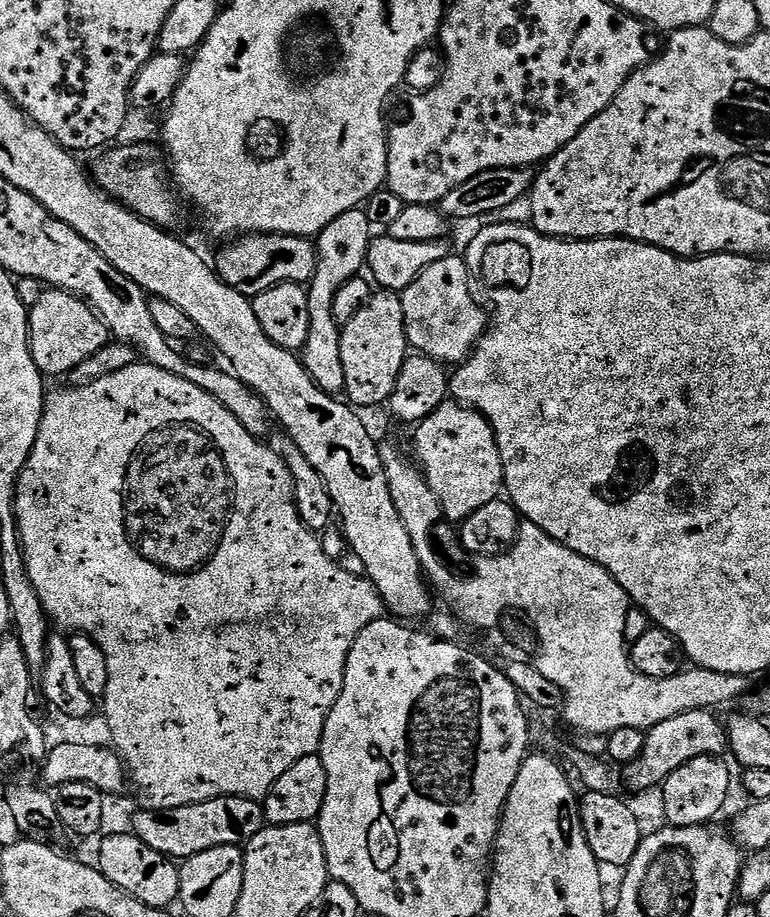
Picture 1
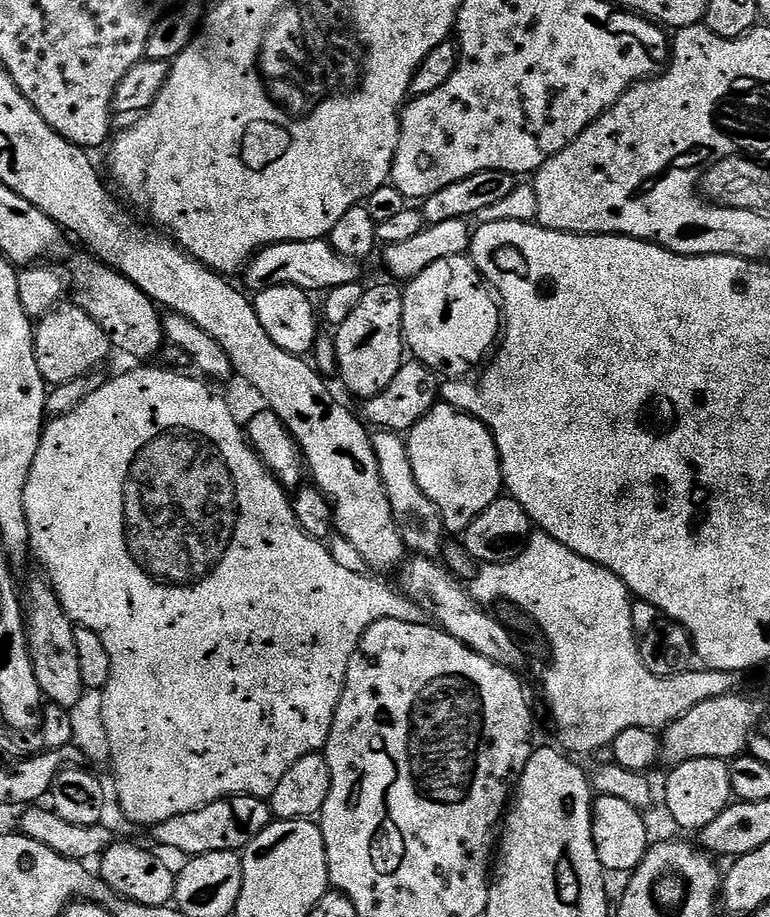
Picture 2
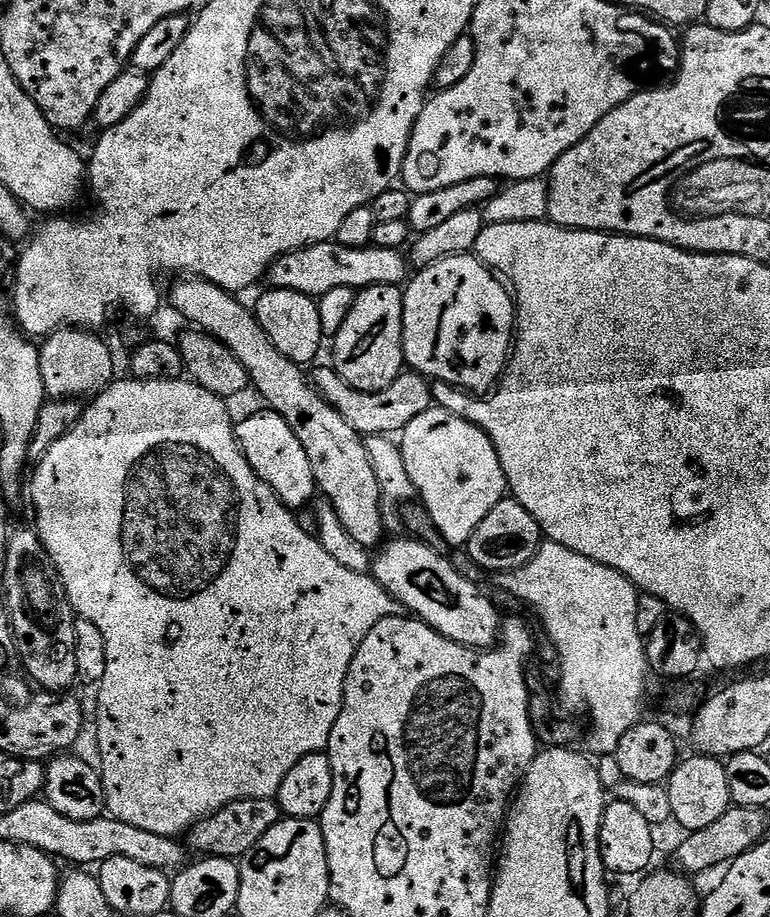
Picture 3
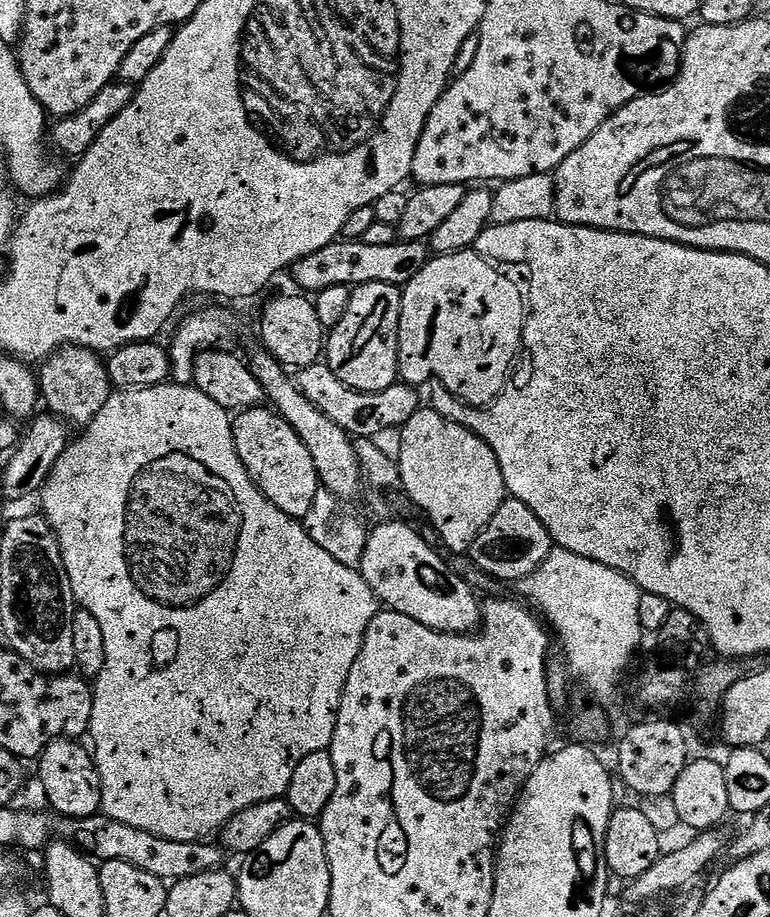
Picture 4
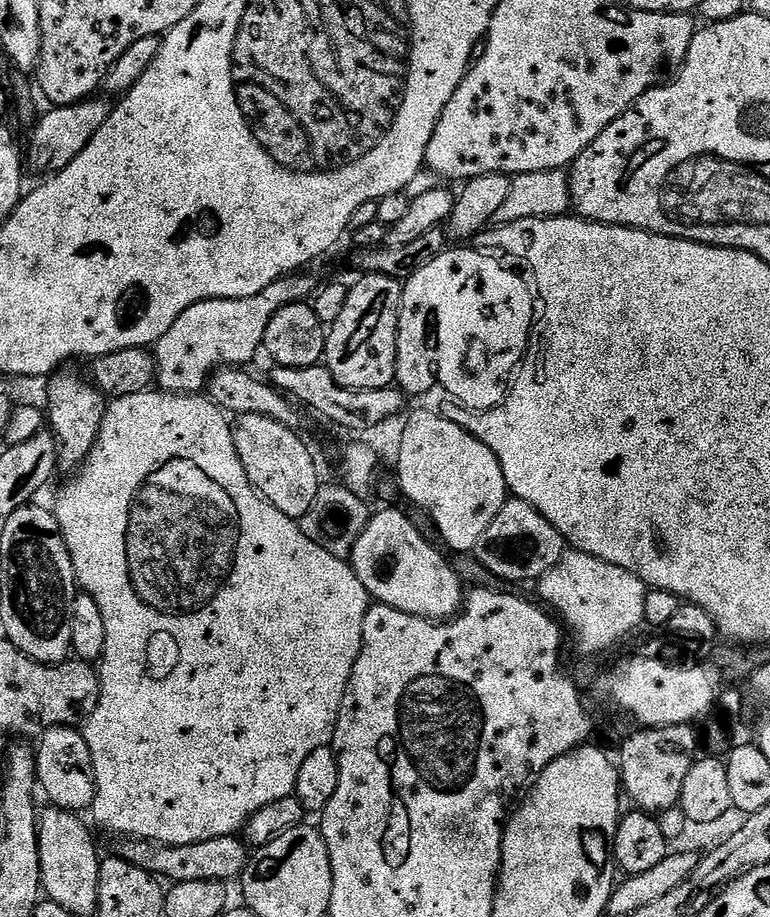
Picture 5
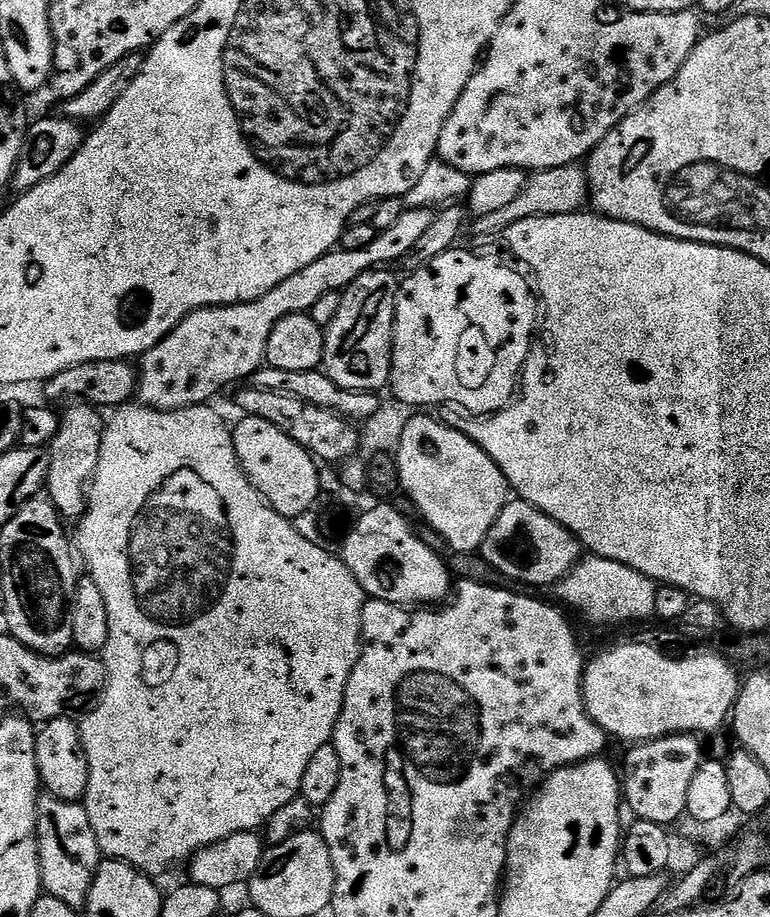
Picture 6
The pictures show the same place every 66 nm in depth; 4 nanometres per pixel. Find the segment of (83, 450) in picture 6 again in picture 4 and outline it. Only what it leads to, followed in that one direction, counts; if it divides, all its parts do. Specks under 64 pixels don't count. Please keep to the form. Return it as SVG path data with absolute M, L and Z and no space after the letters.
M69 344L66 348L59 348L55 354L43 361L38 368L38 383L40 385L40 394L42 404L51 415L61 419L69 426L87 426L94 422L98 410L106 406L106 402L112 396L114 391L110 378L108 377L108 365L97 353L91 352L88 348L79 348Z

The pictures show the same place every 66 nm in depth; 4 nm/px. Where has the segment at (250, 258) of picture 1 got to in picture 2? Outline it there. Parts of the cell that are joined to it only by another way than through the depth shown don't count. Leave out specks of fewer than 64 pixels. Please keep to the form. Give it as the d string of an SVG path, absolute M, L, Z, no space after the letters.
M327 239L303 240L302 242L282 242L268 244L256 253L254 259L243 269L243 287L255 294L262 290L270 290L274 286L294 286L309 294L327 293L330 288L355 284L361 279L361 261L344 256L332 249Z

